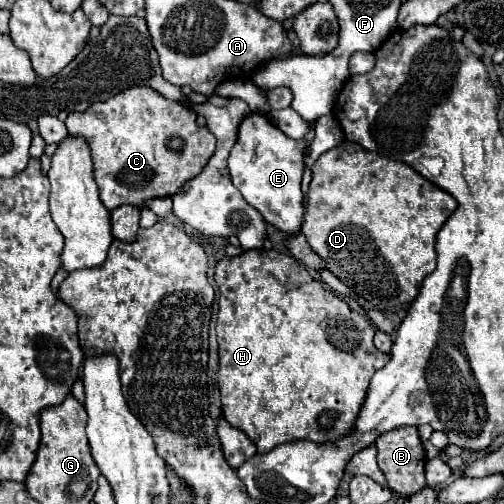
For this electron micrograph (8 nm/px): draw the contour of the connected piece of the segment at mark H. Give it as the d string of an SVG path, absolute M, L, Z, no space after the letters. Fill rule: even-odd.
M252 249L236 257L224 257L214 267L214 281L220 291L216 325L220 355L218 387L222 413L232 427L244 431L260 453L300 437L328 441L328 437L348 433L370 377L388 363L388 355L372 343L374 325L358 311L352 311L324 283L316 281L296 259L274 249Z

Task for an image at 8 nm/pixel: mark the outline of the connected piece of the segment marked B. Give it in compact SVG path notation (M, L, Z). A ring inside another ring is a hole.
M400 427L392 433L384 433L384 437L380 437L380 441L376 441L376 449L378 449L378 455L376 455L378 467L386 475L388 485L394 493L414 495L426 487L426 479L424 479L426 453L424 453L416 427Z

